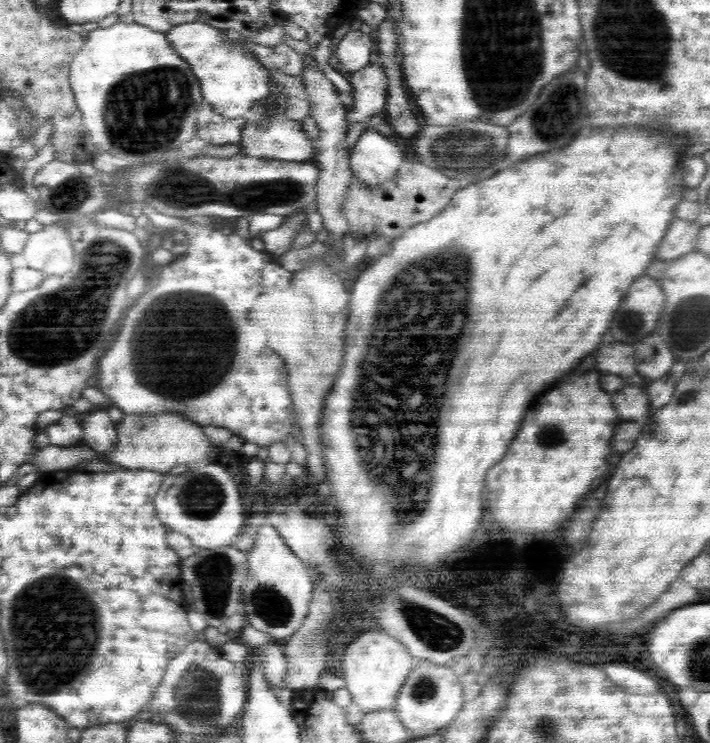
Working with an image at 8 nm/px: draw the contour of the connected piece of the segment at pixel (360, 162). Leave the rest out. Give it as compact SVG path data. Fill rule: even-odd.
M370 128L362 131L349 156L353 176L358 182L369 186L369 188L380 188L380 184L384 184L392 176L396 176L400 164L404 161L404 154L400 147L396 145L393 137L386 137Z

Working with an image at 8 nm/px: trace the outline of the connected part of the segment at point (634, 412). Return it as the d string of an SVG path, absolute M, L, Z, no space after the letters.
M628 384L610 395L612 405L616 406L614 409L618 411L618 416L622 420L634 420L650 410L650 397L648 397L645 385L636 387Z

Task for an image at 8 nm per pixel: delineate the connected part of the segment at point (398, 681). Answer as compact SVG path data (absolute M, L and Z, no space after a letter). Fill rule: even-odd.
M368 630L356 636L348 648L345 646L344 660L338 668L351 694L351 702L365 715L373 710L394 709L400 687L417 663L416 657L404 648L404 643L385 630Z

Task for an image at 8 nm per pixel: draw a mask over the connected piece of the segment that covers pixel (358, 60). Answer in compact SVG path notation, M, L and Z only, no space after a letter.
M358 30L350 31L337 45L334 53L342 67L353 73L369 64L372 40L369 34Z

